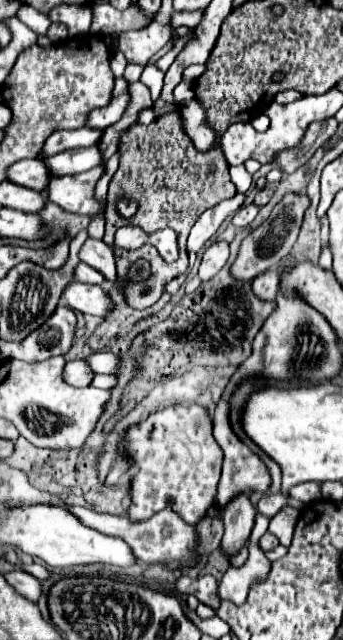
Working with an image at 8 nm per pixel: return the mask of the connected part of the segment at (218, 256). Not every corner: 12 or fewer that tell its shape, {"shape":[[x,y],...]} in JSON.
{"shape":[[228,243],[204,249],[200,279],[210,281],[228,261]]}

